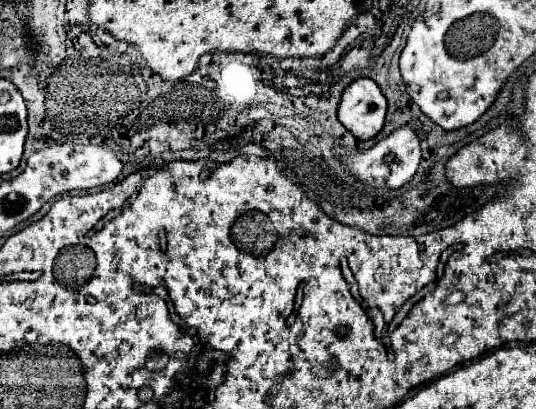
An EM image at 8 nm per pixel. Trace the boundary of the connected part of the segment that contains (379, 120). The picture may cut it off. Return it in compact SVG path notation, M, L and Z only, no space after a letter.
M357 78L351 82L339 104L341 124L359 140L369 140L383 130L387 114L387 100L371 78Z

